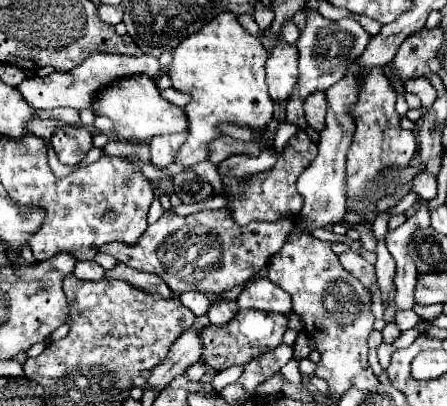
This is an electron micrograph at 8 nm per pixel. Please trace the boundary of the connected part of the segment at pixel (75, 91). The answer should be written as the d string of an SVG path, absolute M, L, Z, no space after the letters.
M92 54L88 60L82 62L82 66L76 66L68 72L52 72L46 78L26 78L18 90L24 96L24 100L28 102L28 106L32 108L42 108L42 110L52 110L52 108L60 108L60 106L70 106L76 110L82 108L92 108L92 94L96 94L96 90L100 90L100 86L120 78L120 76L130 76L130 74L148 74L150 78L158 78L160 76L160 64L154 56L124 56L124 54Z

